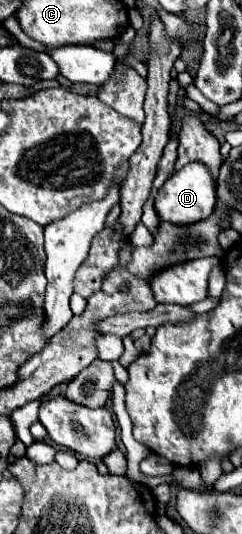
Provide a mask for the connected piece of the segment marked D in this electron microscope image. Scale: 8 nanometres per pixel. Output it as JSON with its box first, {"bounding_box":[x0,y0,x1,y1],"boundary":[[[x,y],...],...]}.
{"bounding_box":[154,163,216,227],"boundary":[[[200,163],[186,165],[178,173],[170,175],[168,181],[158,189],[154,197],[154,209],[158,219],[168,221],[172,225],[180,225],[180,227],[192,225],[210,217],[214,213],[214,205],[216,205],[216,183],[212,175],[208,173],[208,169],[204,169],[204,165]]]}

